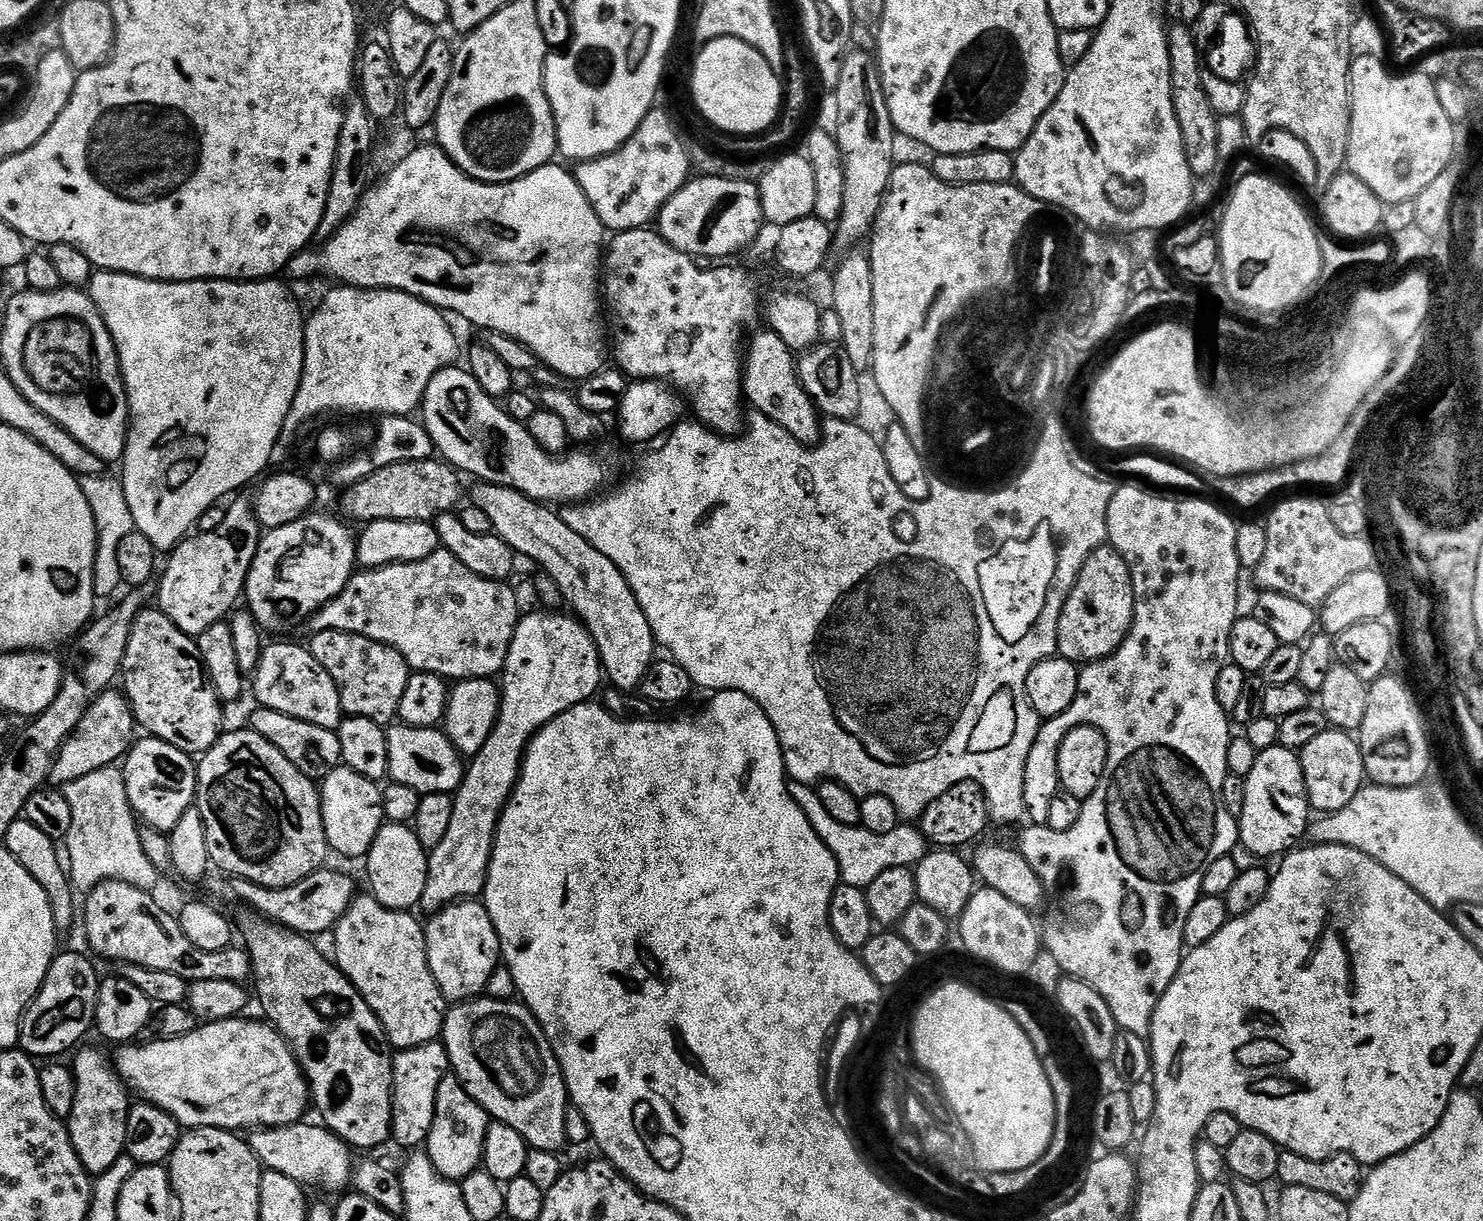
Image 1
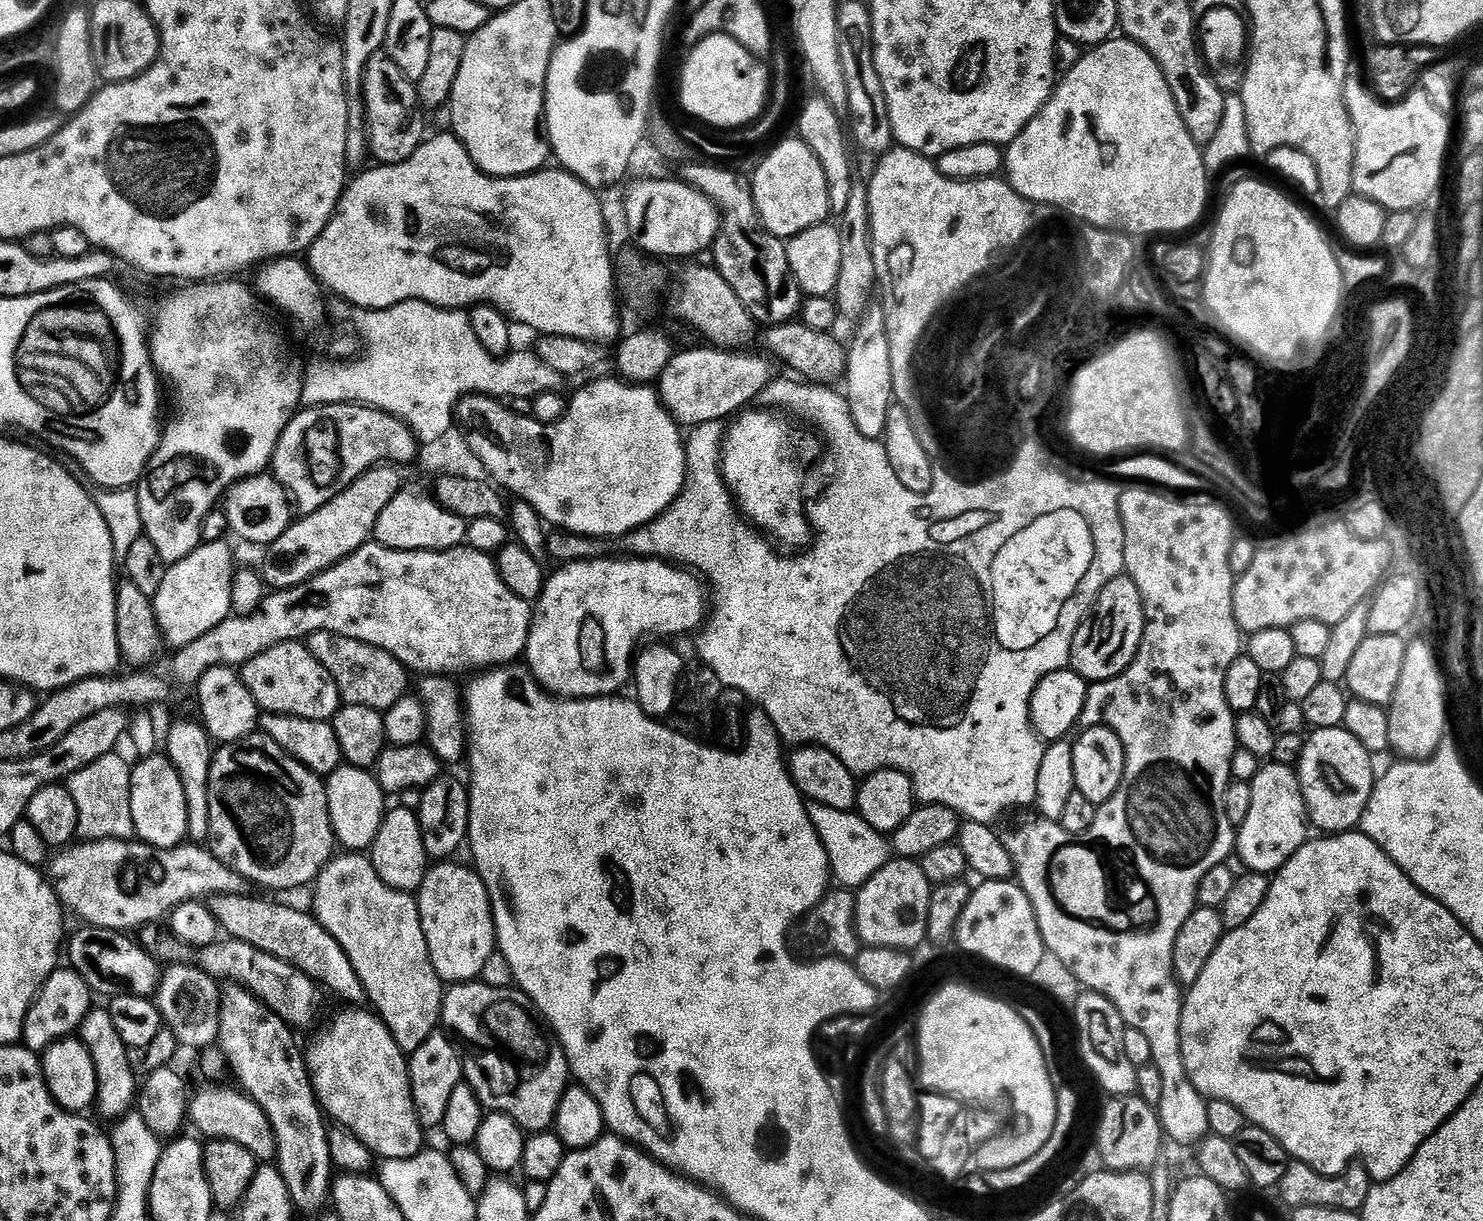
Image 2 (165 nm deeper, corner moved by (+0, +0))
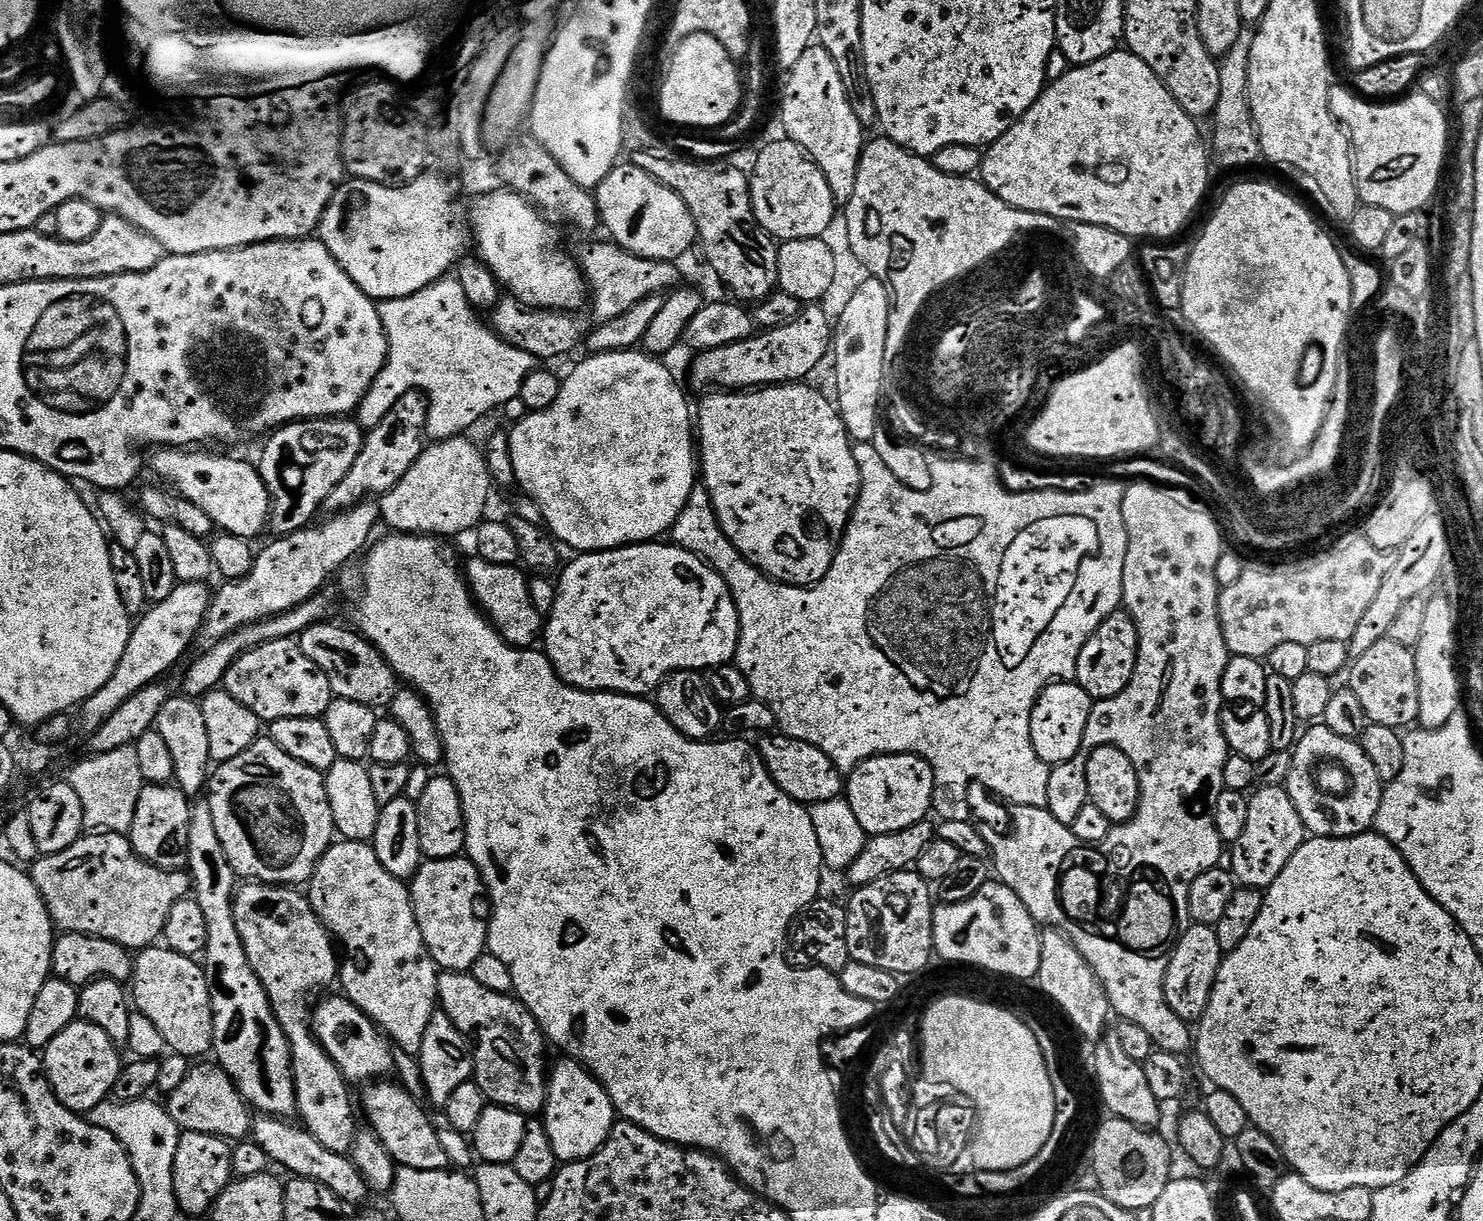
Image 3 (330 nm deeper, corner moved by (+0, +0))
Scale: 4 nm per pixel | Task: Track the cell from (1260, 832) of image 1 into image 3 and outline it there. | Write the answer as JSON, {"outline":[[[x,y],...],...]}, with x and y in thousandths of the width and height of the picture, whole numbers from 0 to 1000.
{"outline":[[[848,645],[842,652],[843,667],[840,670],[840,681],[835,690],[830,692],[831,708],[829,713],[840,727],[854,729],[864,716],[864,709],[873,703],[873,696],[881,687],[881,679],[868,645]]]}

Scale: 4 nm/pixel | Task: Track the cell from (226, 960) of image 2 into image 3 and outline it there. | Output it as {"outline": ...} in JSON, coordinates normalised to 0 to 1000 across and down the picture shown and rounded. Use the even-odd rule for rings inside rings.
{"outline":[[[231,814],[221,816],[216,823],[209,829],[210,846],[213,853],[223,863],[223,867],[228,873],[228,876],[235,889],[247,889],[265,880],[267,871],[264,866],[265,856],[246,829],[239,824]],[[262,880],[262,881],[262,881]]]}

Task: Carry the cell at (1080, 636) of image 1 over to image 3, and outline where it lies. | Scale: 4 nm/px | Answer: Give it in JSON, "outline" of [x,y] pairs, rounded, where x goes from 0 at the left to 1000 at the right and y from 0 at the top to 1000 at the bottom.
{"outline":[[[753,500],[738,516],[738,519],[730,529],[730,536],[727,536],[727,545],[726,546],[725,559],[735,568],[737,574],[751,572],[762,562],[762,555],[765,555],[765,545],[769,538],[769,523],[766,510],[760,500]]]}

